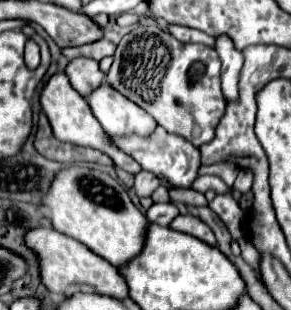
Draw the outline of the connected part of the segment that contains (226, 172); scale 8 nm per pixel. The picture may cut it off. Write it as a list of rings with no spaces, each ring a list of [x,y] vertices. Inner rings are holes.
[[[224,162],[224,164],[212,164],[212,166],[202,166],[200,168],[200,174],[214,174],[214,176],[220,176],[230,188],[236,180],[236,174],[238,174],[238,168],[230,162]]]

